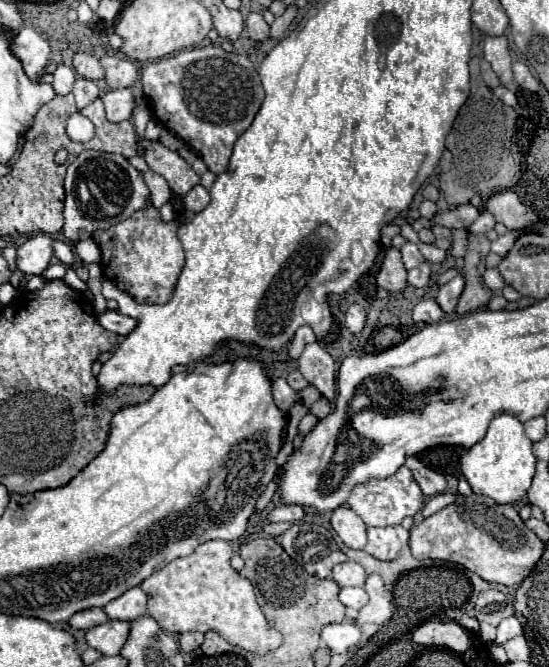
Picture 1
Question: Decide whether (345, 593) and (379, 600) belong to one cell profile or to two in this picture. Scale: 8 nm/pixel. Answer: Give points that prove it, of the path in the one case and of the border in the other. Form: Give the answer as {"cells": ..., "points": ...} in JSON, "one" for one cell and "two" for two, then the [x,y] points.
{"cells":"two","points":[[355,613],[357,611],[360,611],[368,603],[369,596],[364,587]]}

